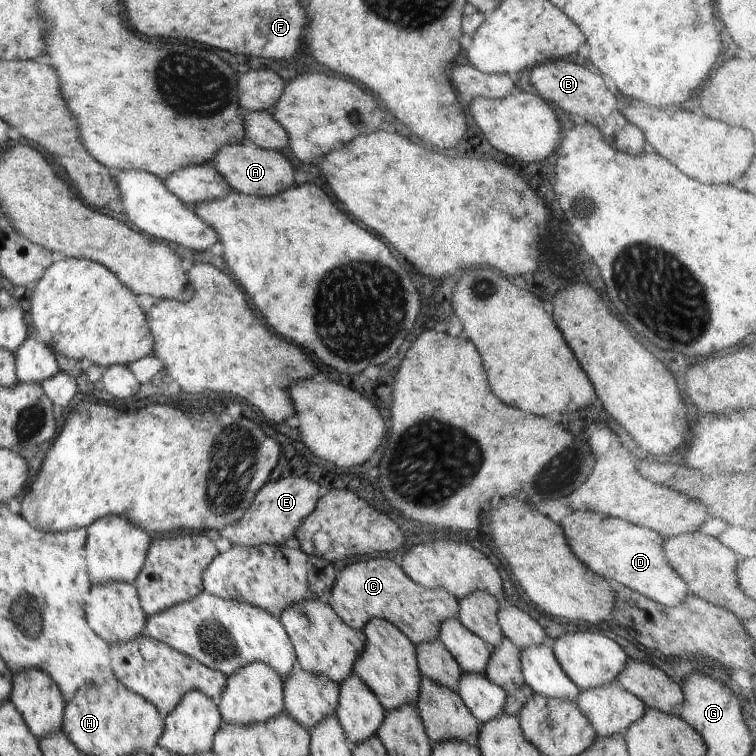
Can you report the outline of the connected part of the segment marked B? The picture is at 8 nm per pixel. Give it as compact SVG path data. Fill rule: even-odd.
M553 60L535 66L530 72L530 82L544 100L558 104L562 110L566 110L569 114L578 114L590 124L602 132L604 140L608 144L612 144L612 148L622 150L622 152L642 152L644 148L644 136L642 132L628 124L628 120L624 120L621 112L616 110L616 98L610 94L610 90L604 86L604 80L600 74L594 74L583 65L568 62L568 60Z

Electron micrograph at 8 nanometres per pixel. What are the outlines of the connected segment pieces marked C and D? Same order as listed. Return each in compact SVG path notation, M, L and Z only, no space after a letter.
M370 558L344 566L329 591L326 602L344 624L354 630L363 630L370 618L384 618L394 624L412 644L426 644L438 637L440 624L458 614L458 599L444 588L424 588L386 558Z
M572 512L564 516L560 526L576 558L602 578L616 580L618 584L628 586L664 606L676 606L688 596L684 580L668 568L668 562L660 552L664 540L656 532L618 518L604 518L598 512Z

